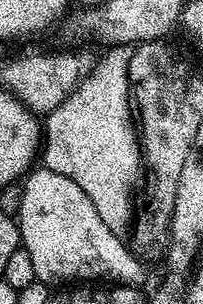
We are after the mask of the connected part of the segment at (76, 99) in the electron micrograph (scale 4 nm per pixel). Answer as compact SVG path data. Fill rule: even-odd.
M109 47L104 52L98 61L96 58L92 62L89 72L77 82L63 103L59 103L59 107L52 109L44 118L43 165L51 171L59 171L59 175L67 175L67 179L75 179L75 183L87 191L87 199L95 203L95 211L99 211L103 223L121 235L133 217L133 188L137 180L143 177L143 158L129 92L130 50L125 47Z

